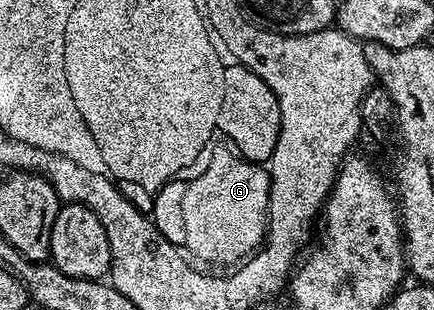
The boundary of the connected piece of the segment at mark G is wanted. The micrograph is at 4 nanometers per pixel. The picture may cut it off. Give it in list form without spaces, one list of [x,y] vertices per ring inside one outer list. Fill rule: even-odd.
[[[215,149],[211,151],[211,155],[212,165],[208,168],[207,174],[203,175],[202,179],[199,179],[199,182],[184,195],[186,205],[189,207],[184,207],[182,211],[191,211],[191,213],[188,224],[181,228],[184,243],[182,246],[200,264],[231,263],[230,265],[235,265],[246,260],[262,244],[267,234],[271,172],[264,164],[251,163],[231,149],[228,151]],[[210,195],[215,202],[209,213],[210,219],[200,222],[201,209],[198,201],[200,199],[205,203]]]

